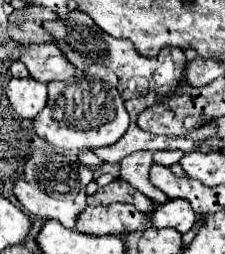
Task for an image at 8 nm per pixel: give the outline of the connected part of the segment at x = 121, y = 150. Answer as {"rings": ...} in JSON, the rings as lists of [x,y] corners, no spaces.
{"rings":[[[129,126],[127,134],[119,142],[115,142],[115,146],[109,146],[107,150],[95,150],[95,154],[109,164],[117,164],[133,152],[157,152],[157,136],[141,130],[139,126],[135,130],[131,130]]]}

